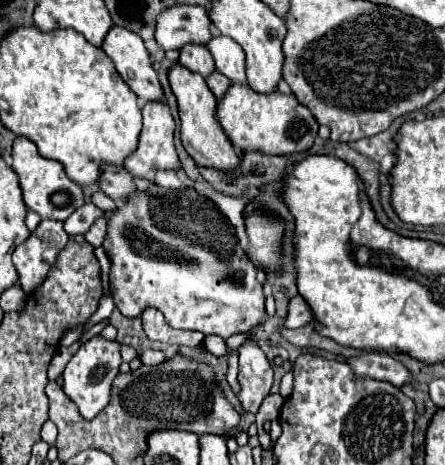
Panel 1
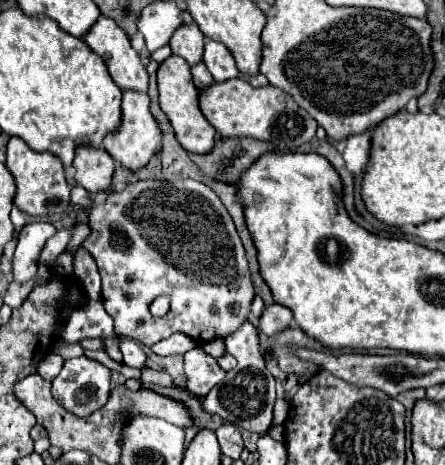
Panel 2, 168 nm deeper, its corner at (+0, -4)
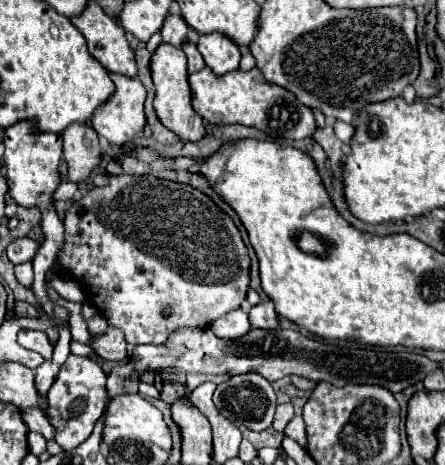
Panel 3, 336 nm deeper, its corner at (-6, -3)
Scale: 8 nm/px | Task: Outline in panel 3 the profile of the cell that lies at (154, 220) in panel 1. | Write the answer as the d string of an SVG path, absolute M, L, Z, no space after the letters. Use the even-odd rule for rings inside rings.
M117 175L111 177L107 185L103 187L93 187L89 193L85 193L81 199L73 201L71 207L65 211L65 243L61 247L61 253L55 259L55 265L47 271L45 279L53 279L53 277L73 277L73 281L83 283L83 291L87 295L87 299L97 307L97 311L107 319L109 325L121 329L125 333L125 341L131 345L161 345L171 331L183 327L183 325L191 325L191 327L199 327L205 329L211 325L211 321L219 319L223 313L237 309L241 305L241 301L247 295L249 289L249 253L247 247L241 241L241 233L237 231L237 227L233 225L233 221L201 191L197 191L191 185L181 185L181 183L173 183L173 181L165 181L165 179L157 179L157 177L137 177L137 175ZM165 305L173 307L173 313L169 317L161 315L161 309Z

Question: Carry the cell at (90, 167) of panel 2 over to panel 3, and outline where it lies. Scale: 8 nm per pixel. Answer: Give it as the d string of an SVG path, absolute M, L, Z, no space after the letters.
M71 123L63 133L63 159L69 165L69 181L85 181L101 163L101 147L95 129L89 123Z

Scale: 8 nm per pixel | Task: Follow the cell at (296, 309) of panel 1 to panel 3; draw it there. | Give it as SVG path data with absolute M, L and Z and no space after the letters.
M271 301L259 303L249 311L251 327L263 327L263 329L275 329L277 327L277 313Z

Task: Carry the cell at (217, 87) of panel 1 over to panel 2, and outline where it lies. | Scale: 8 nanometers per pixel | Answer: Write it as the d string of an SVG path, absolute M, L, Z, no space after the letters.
M203 62L197 64L197 66L193 66L193 68L191 68L191 74L193 74L193 82L195 82L195 86L197 86L199 90L203 90L203 88L207 88L207 86L211 86L211 84L215 82Z

